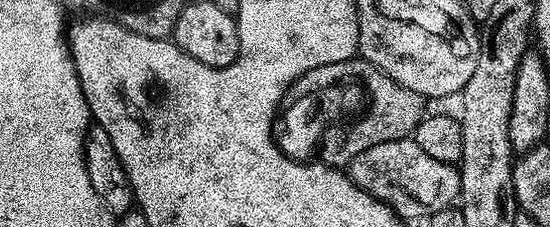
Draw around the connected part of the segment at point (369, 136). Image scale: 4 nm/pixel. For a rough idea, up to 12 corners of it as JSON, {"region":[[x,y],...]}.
{"region":[[356,56],[297,78],[359,79],[371,98],[319,161],[346,168],[374,144],[409,137],[426,102]]}

